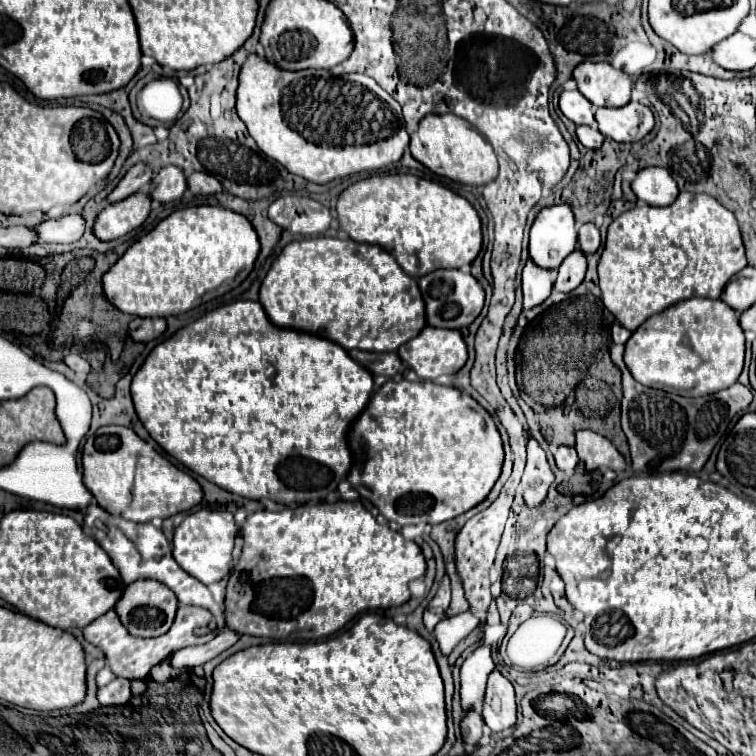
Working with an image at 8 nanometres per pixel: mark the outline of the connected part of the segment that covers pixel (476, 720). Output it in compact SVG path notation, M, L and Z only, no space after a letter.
M469 710L463 714L461 720L461 734L467 746L475 746L479 744L479 738L483 734L483 716L477 710Z

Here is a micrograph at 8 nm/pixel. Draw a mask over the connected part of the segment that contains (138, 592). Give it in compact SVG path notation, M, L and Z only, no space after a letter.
M137 580L125 588L123 600L119 600L119 604L115 606L115 612L119 614L129 634L141 636L141 638L153 638L153 636L165 634L171 628L177 612L177 598L165 584L159 584L155 580Z

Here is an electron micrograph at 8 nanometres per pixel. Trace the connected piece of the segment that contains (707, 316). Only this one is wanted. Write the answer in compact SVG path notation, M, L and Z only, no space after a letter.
M689 298L685 302L677 302L663 310L661 314L653 314L647 322L643 322L629 342L625 344L625 364L631 368L631 374L641 384L661 389L682 396L691 397L691 388L697 394L719 392L737 382L745 360L745 334L739 324L739 316L733 308L729 308L723 300L711 298Z

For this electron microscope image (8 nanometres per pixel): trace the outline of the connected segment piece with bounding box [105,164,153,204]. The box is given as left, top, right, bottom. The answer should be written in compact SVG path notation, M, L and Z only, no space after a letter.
M135 164L123 178L121 182L115 186L115 190L107 196L107 204L113 204L113 202L119 202L131 194L137 194L137 192L143 192L149 188L149 182L151 182L151 168L147 164Z

